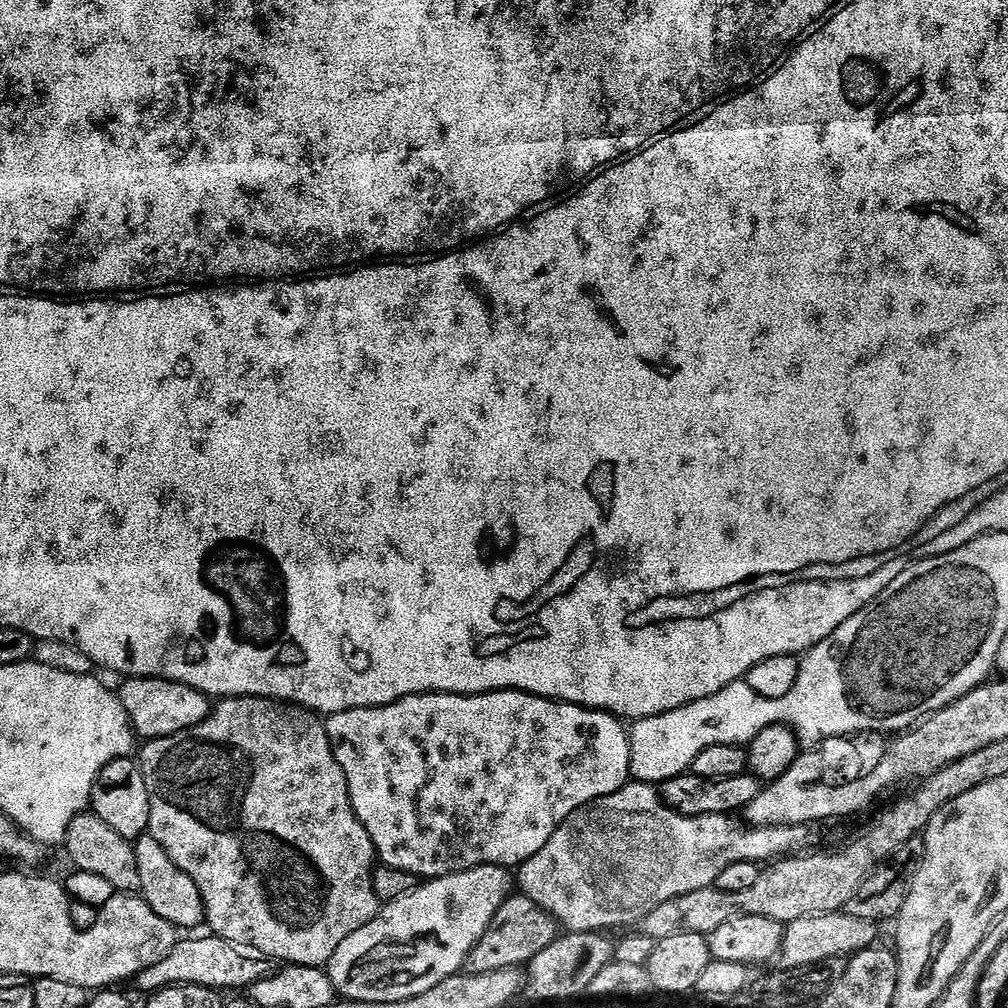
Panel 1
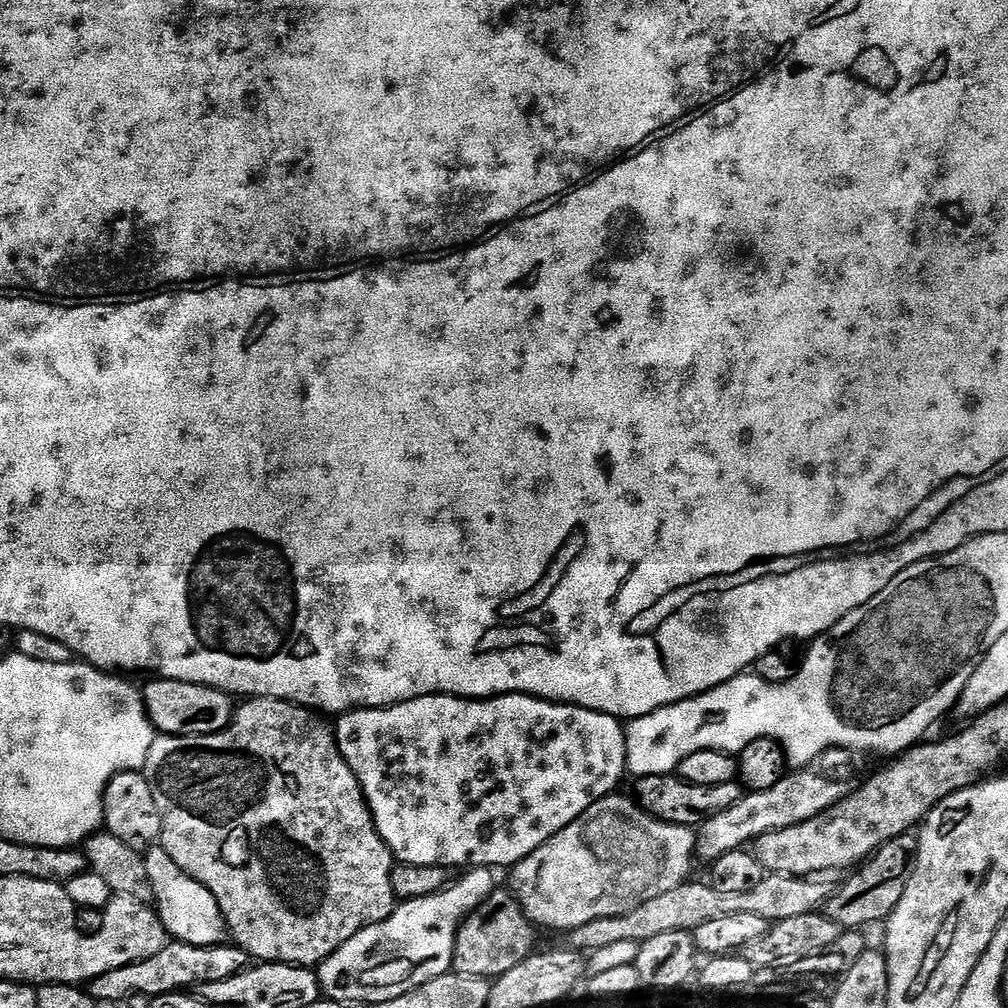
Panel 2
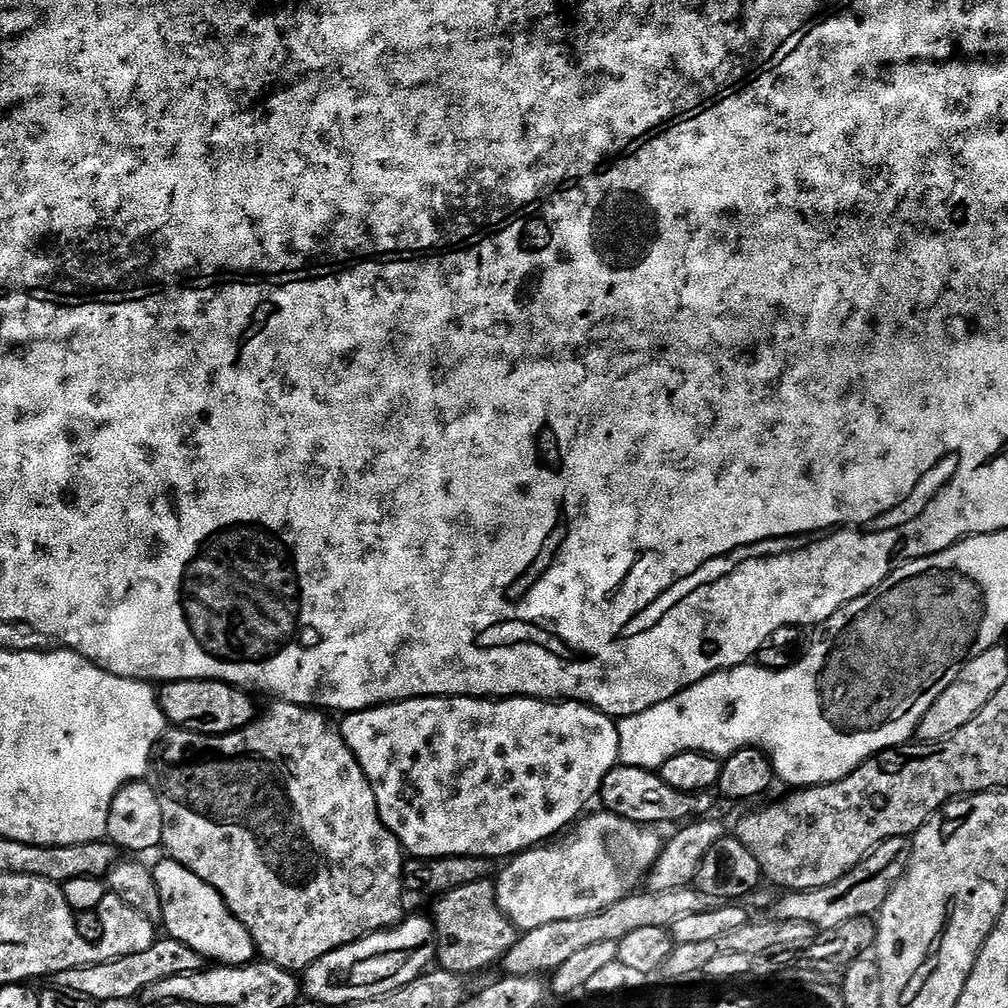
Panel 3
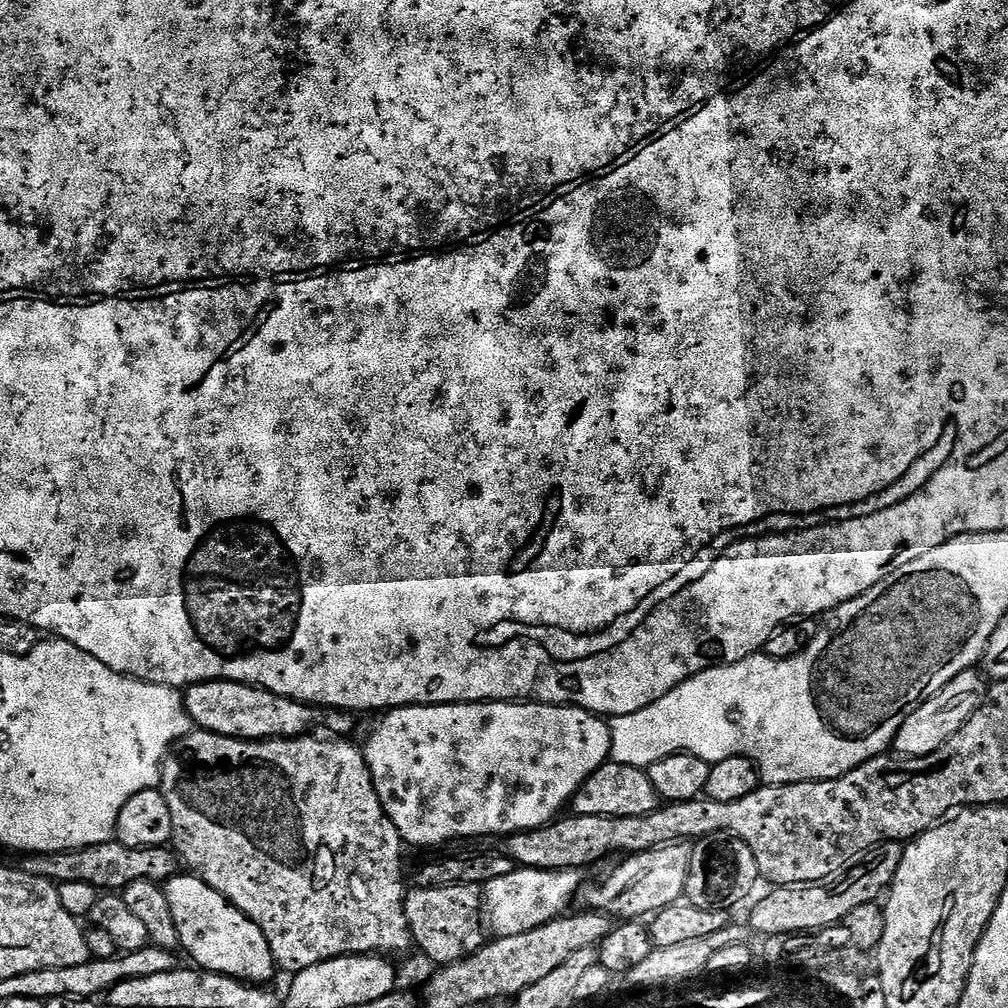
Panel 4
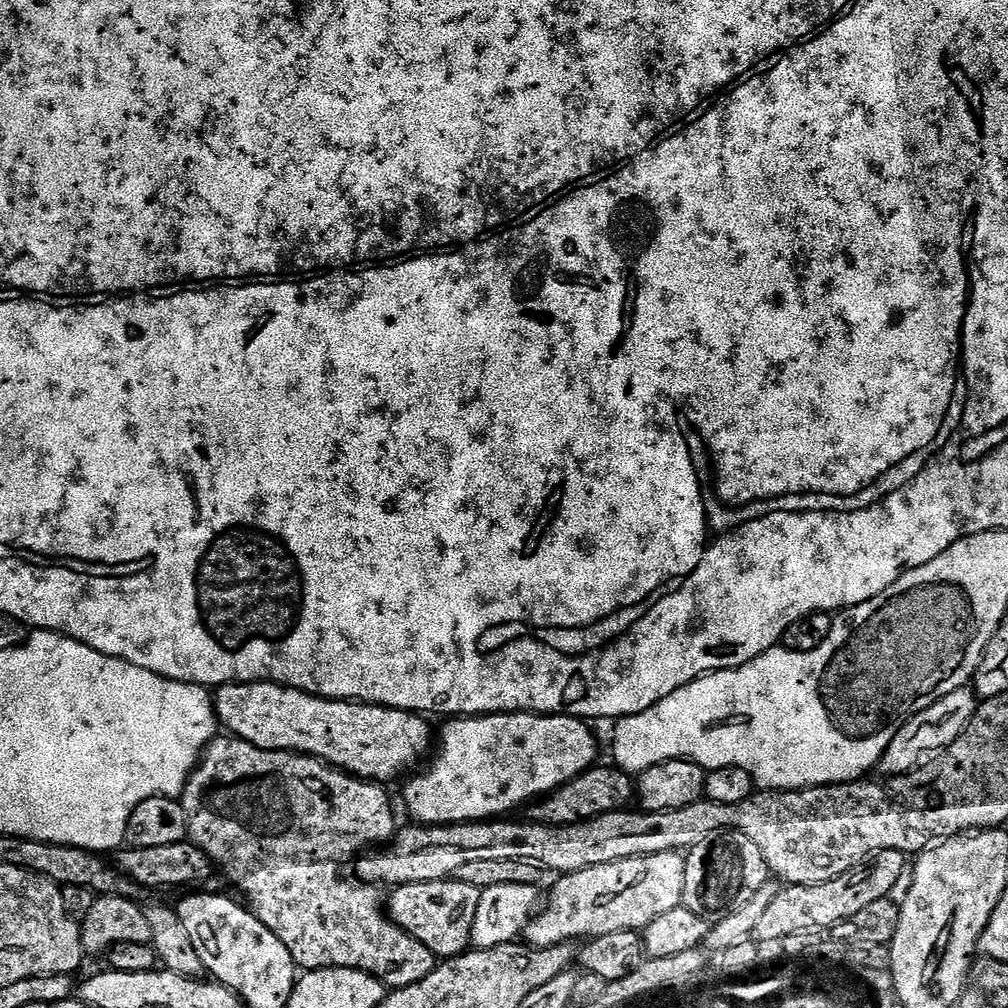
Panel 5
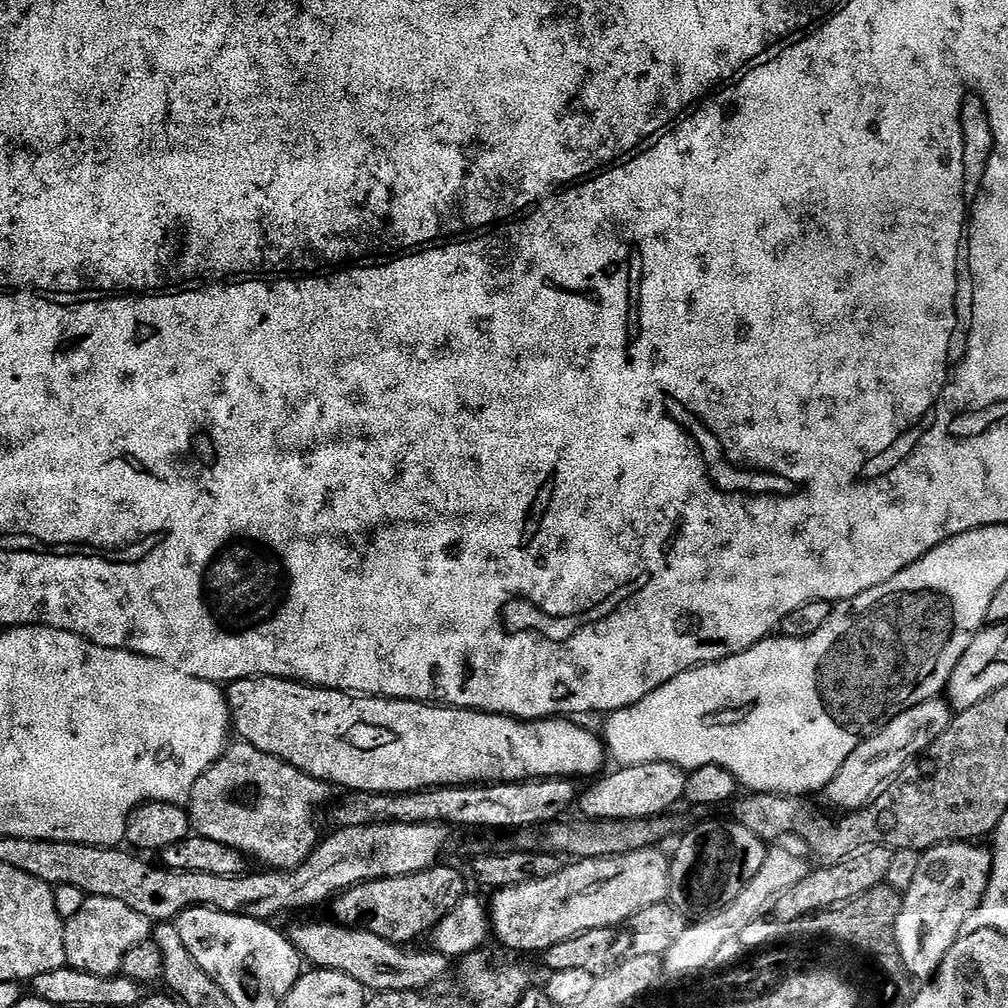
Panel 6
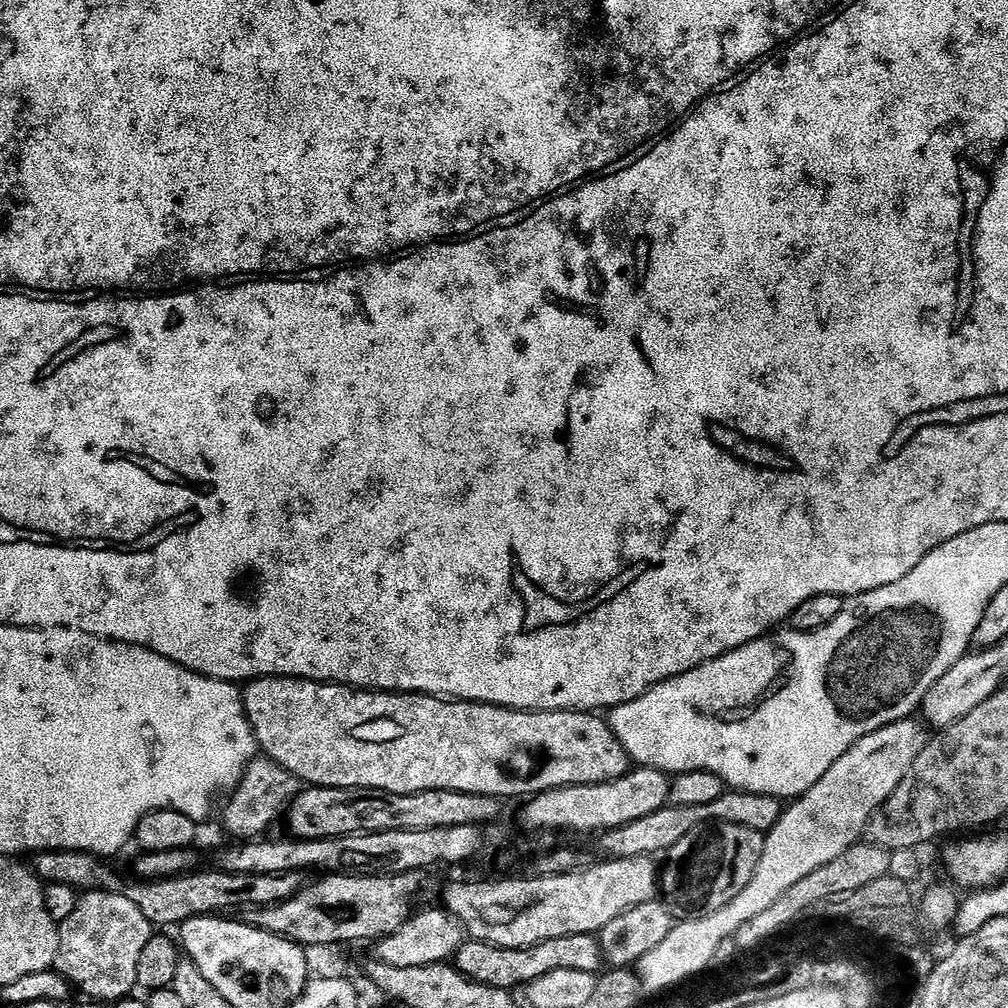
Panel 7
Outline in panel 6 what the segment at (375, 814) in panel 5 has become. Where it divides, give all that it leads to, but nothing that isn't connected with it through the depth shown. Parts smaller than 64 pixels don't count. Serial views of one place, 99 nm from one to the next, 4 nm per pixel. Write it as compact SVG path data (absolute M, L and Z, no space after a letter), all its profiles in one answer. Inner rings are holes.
M236 742L217 764L210 766L206 774L198 778L186 807L192 817L195 835L222 842L222 846L238 850L249 861L257 860L265 869L285 870L297 868L320 843L322 833L316 829L316 811L327 802L328 792L329 785L323 780L315 780L310 774L258 750L250 743ZM329 922L329 924L296 924L290 931L292 945L300 953L309 965L316 968L329 968L342 974L350 974L354 982L361 984L369 993L378 992L419 992L428 990L431 984L436 984L448 972L449 957L438 951L427 950L428 952L411 952L413 949L408 946L391 944L386 938L378 938L378 934L367 932L365 928L348 928L345 924Z

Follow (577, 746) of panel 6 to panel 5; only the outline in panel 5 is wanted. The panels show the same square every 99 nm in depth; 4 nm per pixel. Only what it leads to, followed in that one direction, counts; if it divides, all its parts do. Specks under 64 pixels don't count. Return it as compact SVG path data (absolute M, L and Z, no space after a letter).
M253 682L251 684L221 684L214 692L216 719L224 724L237 740L245 740L262 750L275 752L303 752L317 756L327 764L333 764L361 780L385 782L392 780L407 764L412 764L428 748L428 724L423 715L403 712L397 708L385 708L382 704L365 704L351 700L327 700L311 696L297 688L285 688L282 684Z

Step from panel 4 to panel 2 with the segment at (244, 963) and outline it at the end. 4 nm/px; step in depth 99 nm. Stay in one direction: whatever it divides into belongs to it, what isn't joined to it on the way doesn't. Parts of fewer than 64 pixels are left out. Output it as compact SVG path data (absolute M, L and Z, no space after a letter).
M153 846L147 849L144 861L150 896L151 899L156 899L154 901L156 915L164 924L165 933L172 940L181 940L194 946L214 946L223 944L229 939L228 923L224 920L222 910L214 894L210 894L210 890L202 886L202 882L190 878L183 872L174 862L174 858L170 858L170 854L166 854L166 850L162 847Z

